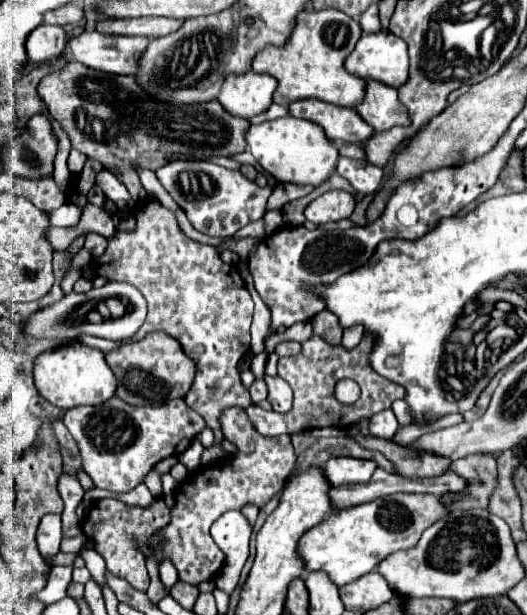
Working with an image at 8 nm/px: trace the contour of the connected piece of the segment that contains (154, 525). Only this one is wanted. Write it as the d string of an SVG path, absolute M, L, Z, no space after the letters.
M154 497L150 507L132 507L118 499L100 499L94 503L90 513L82 519L84 535L94 541L94 549L104 557L106 567L126 579L134 589L146 591L150 577L144 563L144 553L138 551L138 545L148 545L152 533L162 529L170 521L170 509L164 505L164 497Z

